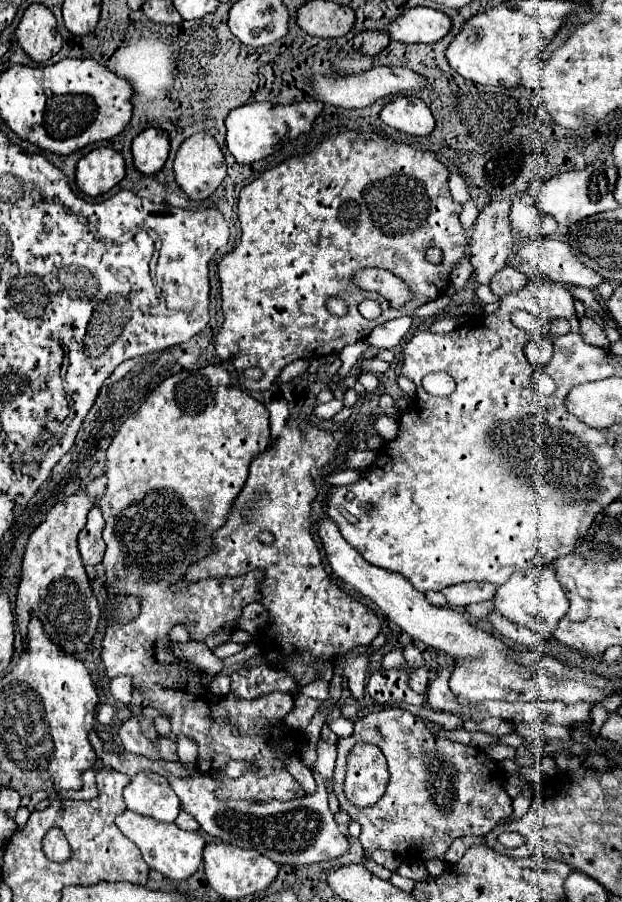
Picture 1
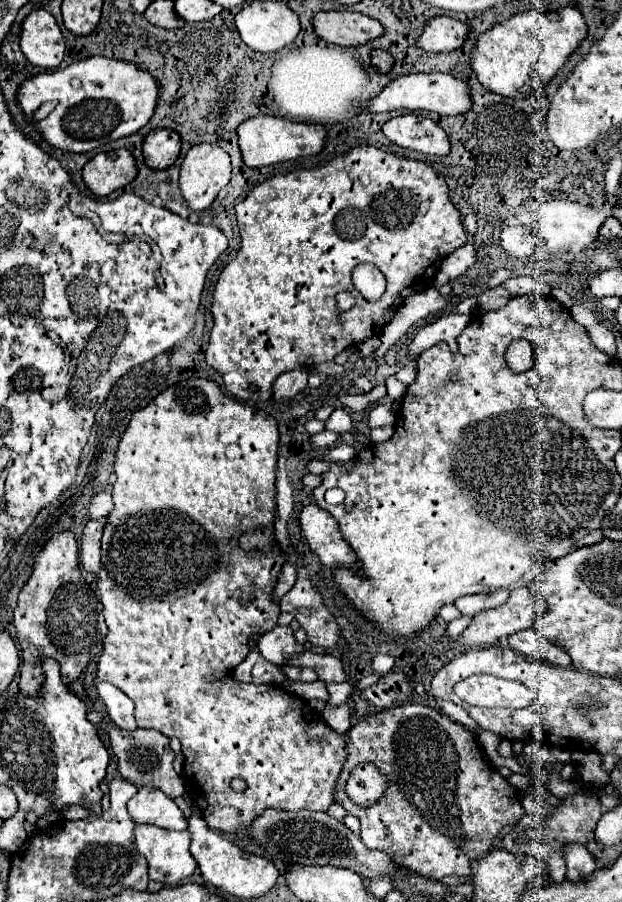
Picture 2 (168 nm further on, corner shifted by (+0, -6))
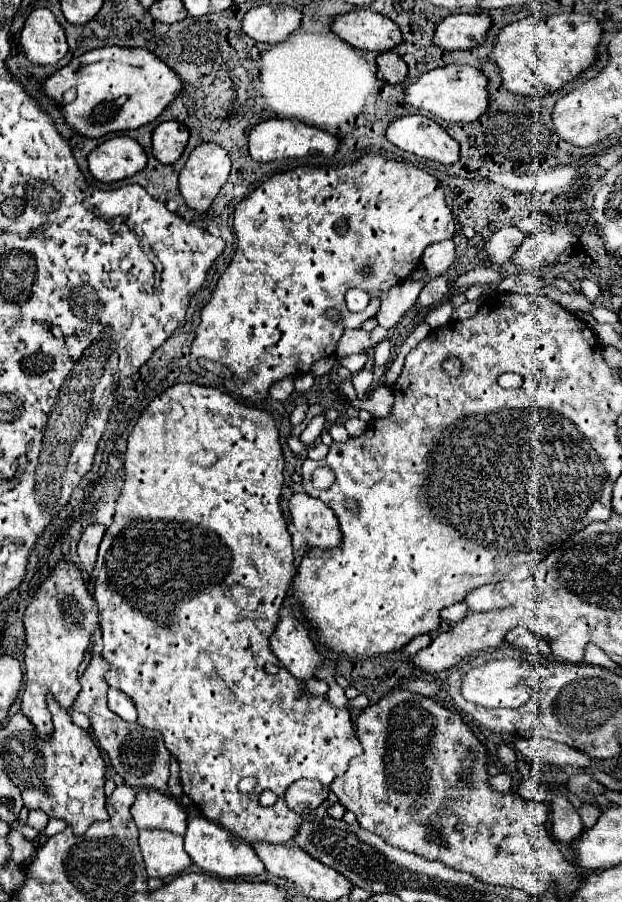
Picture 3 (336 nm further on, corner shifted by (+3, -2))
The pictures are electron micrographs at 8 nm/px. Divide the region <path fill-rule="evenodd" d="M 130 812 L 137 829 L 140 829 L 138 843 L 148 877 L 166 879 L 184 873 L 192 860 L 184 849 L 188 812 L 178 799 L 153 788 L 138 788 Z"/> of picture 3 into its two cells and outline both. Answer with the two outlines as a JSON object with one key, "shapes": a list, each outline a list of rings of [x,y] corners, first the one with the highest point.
{"shapes":[[[[153,788],[136,789],[130,812],[137,829],[168,830],[184,835],[187,815],[178,799]]],[[[140,829],[138,843],[148,877],[174,878],[192,864],[184,849],[184,835],[168,830]]]]}

